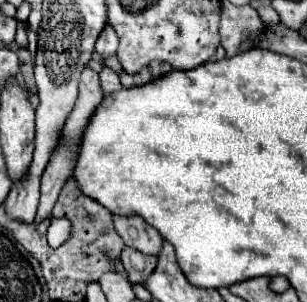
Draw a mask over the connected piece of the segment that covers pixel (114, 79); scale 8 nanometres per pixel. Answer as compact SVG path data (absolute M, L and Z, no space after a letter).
M104 67L100 71L100 83L102 83L104 95L110 95L110 93L114 93L114 91L118 91L122 87L120 79L118 79L118 73L114 73L110 67Z

